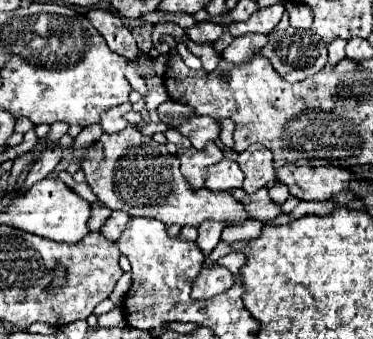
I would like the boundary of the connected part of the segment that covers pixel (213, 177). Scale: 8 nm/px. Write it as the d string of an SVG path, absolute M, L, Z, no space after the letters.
M221 159L221 163L209 167L209 175L207 177L207 189L221 193L221 191L231 191L235 187L243 185L243 171L239 169L239 165L231 159Z

